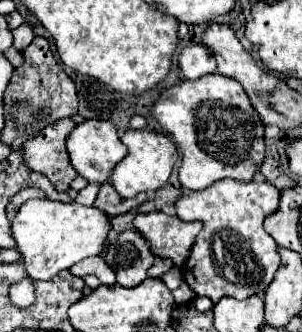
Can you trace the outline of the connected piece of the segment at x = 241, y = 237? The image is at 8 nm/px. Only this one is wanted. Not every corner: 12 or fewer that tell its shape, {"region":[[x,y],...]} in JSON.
{"region":[[223,179],[185,193],[201,221],[187,285],[217,303],[265,293],[281,265],[263,219],[271,183]]}

